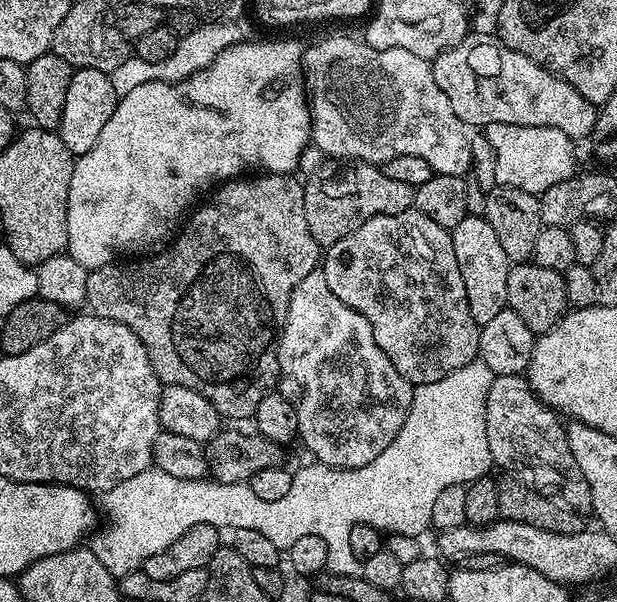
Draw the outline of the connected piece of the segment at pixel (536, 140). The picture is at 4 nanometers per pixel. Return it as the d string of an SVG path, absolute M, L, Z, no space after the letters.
M493 123L485 129L493 155L497 155L497 179L500 185L517 187L542 195L553 183L574 177L576 142L557 127L521 127L509 123Z

